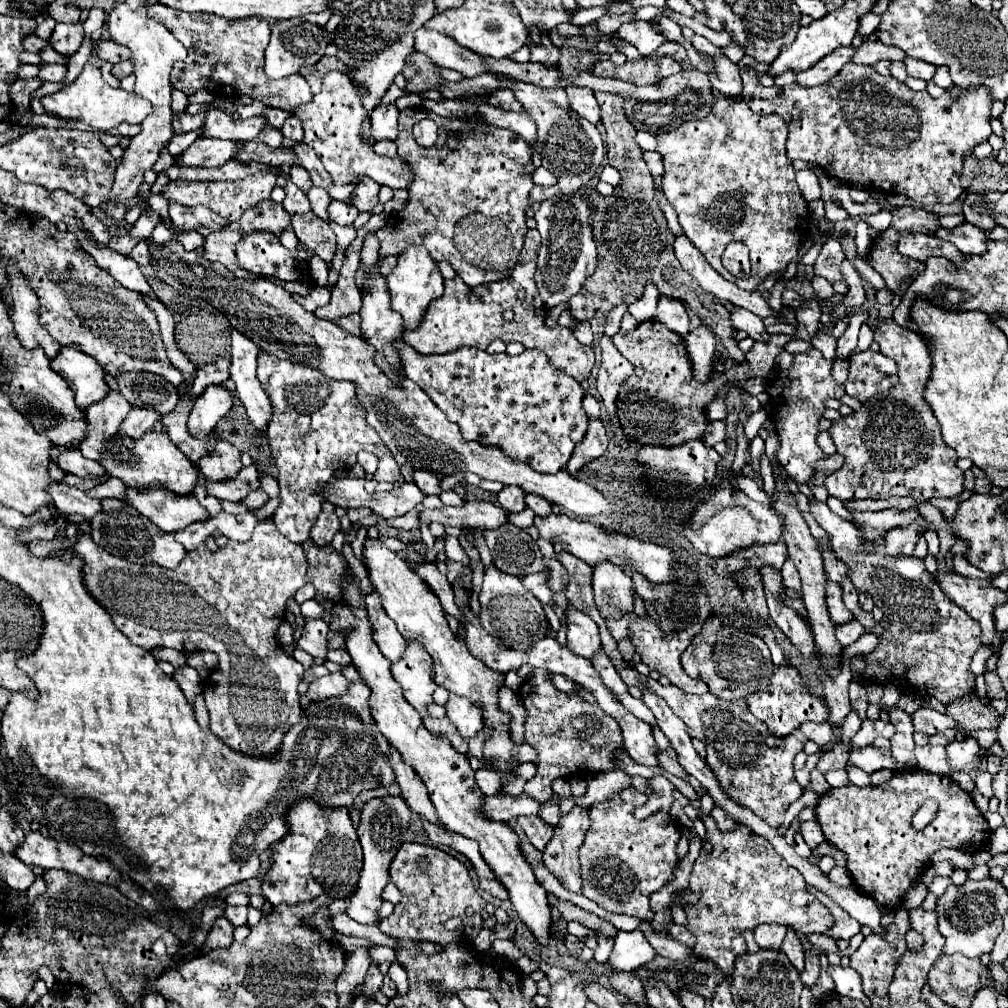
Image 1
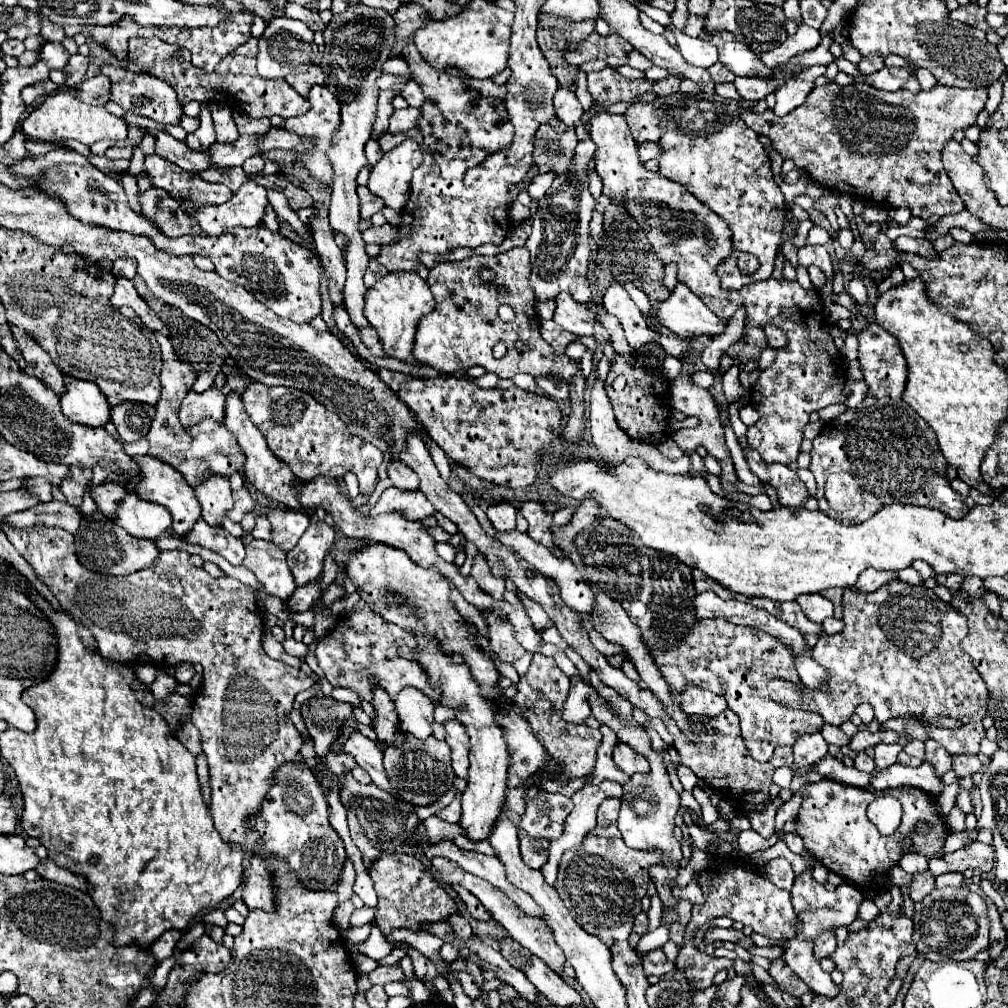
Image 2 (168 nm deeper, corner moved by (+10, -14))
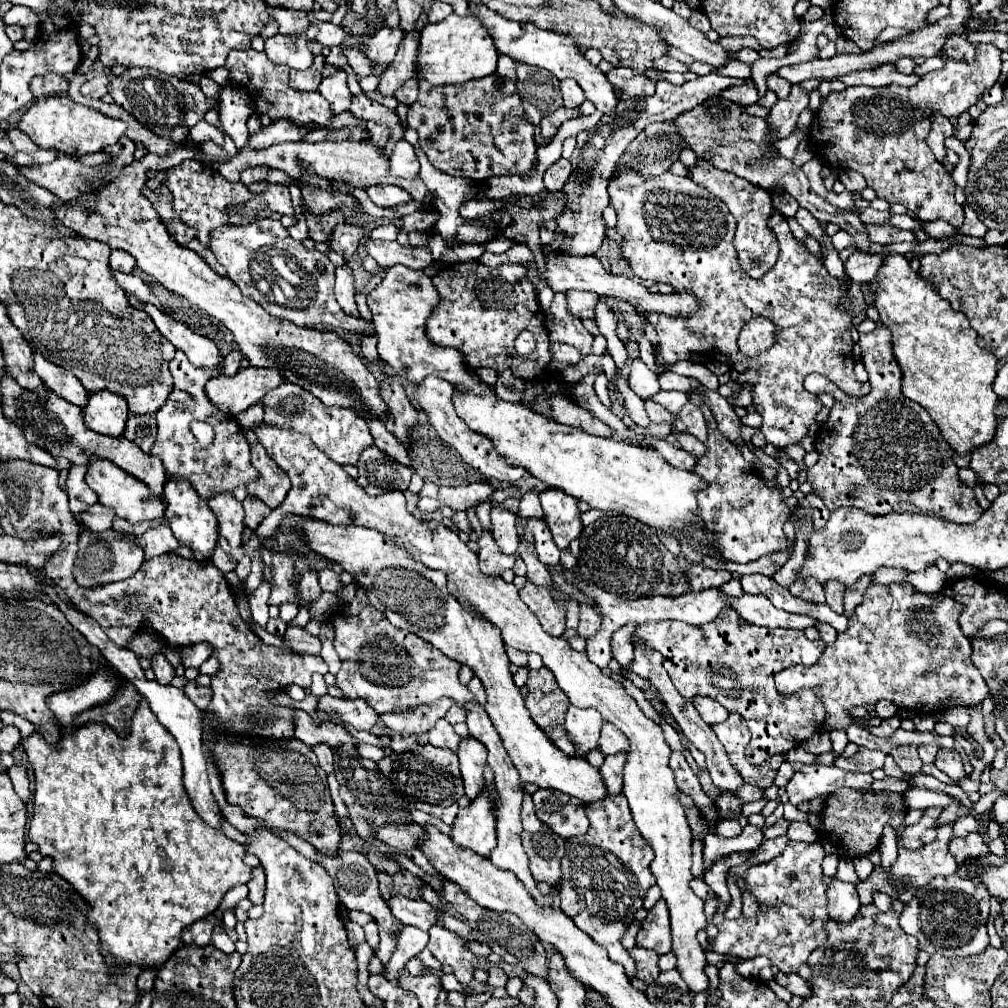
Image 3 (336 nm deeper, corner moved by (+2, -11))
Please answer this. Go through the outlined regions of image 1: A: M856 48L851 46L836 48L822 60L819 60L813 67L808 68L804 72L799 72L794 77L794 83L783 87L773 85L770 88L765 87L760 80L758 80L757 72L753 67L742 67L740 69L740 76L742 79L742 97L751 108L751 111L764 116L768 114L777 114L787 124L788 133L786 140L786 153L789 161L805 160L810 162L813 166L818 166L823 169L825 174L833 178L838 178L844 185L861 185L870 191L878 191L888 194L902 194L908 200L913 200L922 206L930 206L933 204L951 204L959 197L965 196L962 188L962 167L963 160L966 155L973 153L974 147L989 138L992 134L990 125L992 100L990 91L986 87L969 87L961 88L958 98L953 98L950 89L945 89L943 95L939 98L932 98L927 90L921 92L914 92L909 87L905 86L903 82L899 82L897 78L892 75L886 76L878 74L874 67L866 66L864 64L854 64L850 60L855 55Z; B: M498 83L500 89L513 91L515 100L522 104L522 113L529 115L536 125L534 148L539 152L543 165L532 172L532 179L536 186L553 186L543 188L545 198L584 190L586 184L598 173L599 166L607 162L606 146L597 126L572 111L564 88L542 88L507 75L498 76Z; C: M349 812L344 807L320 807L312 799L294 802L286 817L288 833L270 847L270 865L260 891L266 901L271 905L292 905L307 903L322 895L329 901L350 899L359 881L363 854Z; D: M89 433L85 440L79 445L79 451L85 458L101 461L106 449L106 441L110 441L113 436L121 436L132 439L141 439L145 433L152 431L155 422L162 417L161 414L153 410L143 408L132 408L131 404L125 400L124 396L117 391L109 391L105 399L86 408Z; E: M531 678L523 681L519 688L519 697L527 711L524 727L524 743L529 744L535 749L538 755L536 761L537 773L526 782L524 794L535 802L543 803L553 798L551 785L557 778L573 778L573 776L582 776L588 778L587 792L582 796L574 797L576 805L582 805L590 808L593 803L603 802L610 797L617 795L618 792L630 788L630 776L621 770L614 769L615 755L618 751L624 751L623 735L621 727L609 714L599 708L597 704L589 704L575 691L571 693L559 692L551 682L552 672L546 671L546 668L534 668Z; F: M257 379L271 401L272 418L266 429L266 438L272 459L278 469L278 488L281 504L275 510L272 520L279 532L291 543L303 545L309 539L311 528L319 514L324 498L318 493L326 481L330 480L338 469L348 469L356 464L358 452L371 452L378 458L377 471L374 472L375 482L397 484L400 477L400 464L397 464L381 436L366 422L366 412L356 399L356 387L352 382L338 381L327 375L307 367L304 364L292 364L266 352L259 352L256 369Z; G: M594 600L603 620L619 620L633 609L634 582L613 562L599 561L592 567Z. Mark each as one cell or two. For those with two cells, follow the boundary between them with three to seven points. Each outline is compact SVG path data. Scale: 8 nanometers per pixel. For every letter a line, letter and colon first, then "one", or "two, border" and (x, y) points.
A: two, border (850, 61), (845, 63), (823, 83), (808, 87), (796, 82), (794, 83)
B: two, border (542, 167), (547, 168), (557, 179), (553, 186)
C: one
D: two, border (132, 410), (121, 420), (115, 432), (116, 434)
E: two, border (613, 769), (593, 772), (588, 778)
F: one
G: one

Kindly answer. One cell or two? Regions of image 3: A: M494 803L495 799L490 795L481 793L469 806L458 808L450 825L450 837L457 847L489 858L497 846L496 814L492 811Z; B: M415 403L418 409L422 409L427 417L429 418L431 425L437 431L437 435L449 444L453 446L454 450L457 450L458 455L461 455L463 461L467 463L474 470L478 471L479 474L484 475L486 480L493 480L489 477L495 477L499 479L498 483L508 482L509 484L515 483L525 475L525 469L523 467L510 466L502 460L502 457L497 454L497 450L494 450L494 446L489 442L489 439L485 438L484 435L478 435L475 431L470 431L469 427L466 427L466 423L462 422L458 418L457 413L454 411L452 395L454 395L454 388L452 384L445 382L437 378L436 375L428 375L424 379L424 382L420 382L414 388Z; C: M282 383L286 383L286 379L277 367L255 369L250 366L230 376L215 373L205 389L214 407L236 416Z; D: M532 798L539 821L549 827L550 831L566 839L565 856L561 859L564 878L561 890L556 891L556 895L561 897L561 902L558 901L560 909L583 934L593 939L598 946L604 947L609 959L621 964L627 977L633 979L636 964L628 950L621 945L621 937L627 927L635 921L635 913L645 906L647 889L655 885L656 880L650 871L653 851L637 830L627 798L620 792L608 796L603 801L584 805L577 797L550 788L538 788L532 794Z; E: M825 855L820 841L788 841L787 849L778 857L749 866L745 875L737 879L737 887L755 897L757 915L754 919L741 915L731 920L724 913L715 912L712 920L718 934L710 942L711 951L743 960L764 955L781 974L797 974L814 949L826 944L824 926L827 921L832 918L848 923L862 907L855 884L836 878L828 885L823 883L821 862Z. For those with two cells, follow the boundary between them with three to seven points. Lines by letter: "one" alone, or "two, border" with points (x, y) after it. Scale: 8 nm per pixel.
A: one
B: one
C: one
D: two, border (585, 805), (584, 810), (589, 821), (588, 829), (582, 834), (566, 840)
E: two, border (827, 885), (825, 887), (827, 897), (826, 911), (830, 917)

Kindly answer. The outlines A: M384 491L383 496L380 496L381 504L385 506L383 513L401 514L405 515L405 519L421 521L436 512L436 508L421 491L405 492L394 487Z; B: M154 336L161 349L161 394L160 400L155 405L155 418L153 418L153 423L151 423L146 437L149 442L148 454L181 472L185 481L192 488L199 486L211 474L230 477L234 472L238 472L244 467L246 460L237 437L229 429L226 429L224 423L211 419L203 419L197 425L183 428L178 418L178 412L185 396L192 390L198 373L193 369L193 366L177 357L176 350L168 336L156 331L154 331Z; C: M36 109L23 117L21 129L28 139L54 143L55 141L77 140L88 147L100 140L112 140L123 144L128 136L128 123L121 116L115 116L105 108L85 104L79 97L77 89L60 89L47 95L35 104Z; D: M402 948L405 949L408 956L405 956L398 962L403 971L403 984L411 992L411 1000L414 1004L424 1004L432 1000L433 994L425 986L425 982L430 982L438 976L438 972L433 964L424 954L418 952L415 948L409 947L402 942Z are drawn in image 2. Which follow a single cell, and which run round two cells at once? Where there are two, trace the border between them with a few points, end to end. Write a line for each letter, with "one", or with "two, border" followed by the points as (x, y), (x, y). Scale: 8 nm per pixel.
A: one
B: one
C: one
D: two, border (408, 956), (411, 958), (410, 961), (414, 973), (424, 983)

